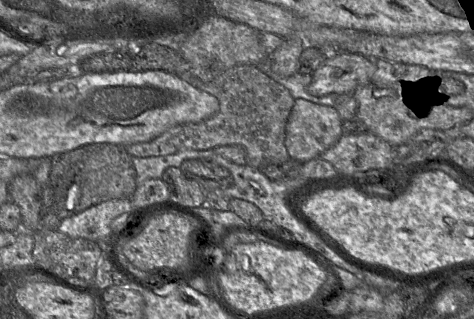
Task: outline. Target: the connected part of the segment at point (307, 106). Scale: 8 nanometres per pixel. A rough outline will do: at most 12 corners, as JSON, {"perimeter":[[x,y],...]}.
{"perimeter":[[296,99],[285,147],[300,163],[342,136],[334,107]]}

